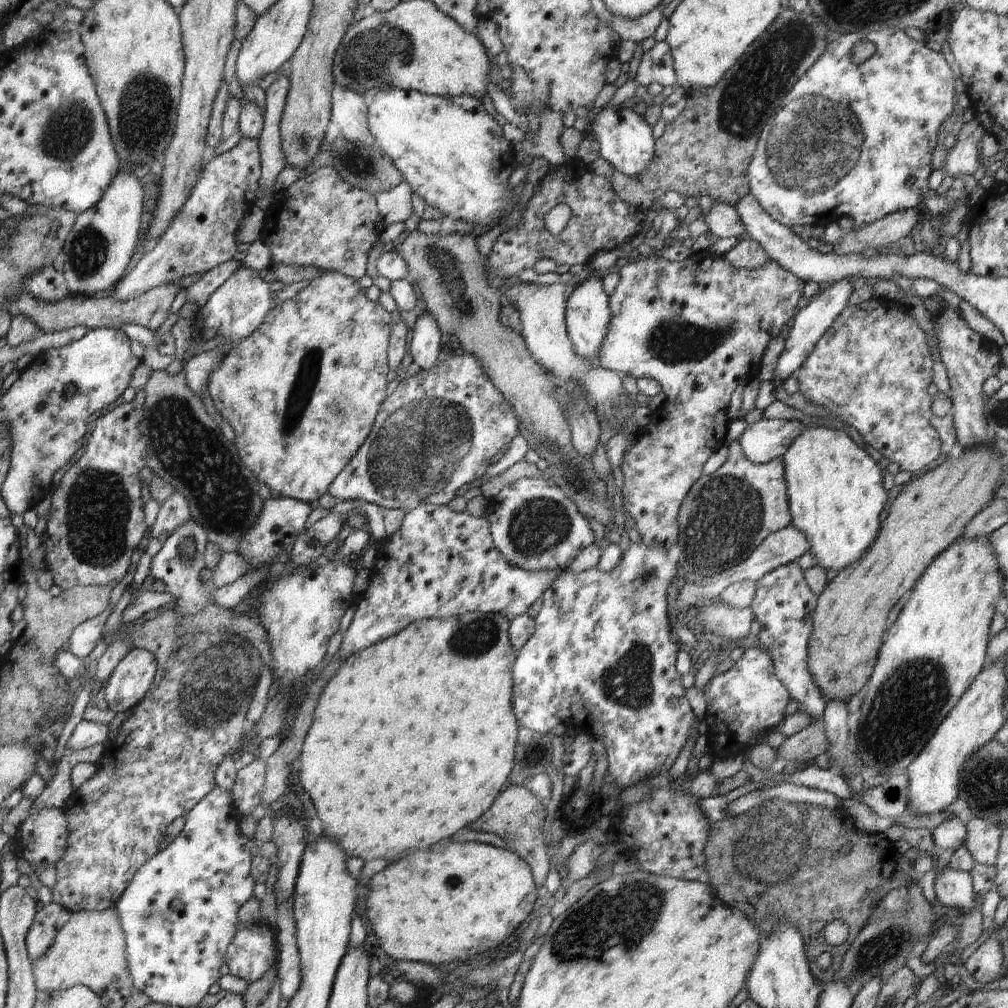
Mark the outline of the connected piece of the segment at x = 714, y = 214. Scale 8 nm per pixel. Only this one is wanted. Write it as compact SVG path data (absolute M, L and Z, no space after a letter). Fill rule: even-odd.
M714 203L708 214L702 216L707 230L714 239L738 238L745 228L735 207L728 203Z

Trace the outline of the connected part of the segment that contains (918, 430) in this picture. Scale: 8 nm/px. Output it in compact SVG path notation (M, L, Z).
M872 296L858 305L848 304L792 376L810 402L828 408L832 415L842 418L844 428L858 441L864 440L880 452L883 464L896 462L900 471L908 470L913 475L921 473L941 453L940 437L930 421L932 397L928 386L933 382L932 359L927 334L918 327L906 305Z

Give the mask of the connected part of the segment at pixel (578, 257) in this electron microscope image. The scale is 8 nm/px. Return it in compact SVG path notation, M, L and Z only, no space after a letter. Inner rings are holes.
M566 165L549 171L536 186L517 225L495 240L484 259L486 264L492 266L496 276L505 280L516 278L523 270L532 268L540 258L552 258L558 266L586 266L598 251L618 252L640 241L648 210L620 200L615 194L611 179L605 176L595 175L588 169L580 176L568 178L566 174ZM558 204L567 204L572 214L567 227L560 234L552 235L547 229L544 214Z

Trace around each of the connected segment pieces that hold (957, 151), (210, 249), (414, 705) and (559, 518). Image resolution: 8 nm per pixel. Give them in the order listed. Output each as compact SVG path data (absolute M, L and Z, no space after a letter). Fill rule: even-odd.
M975 118L963 124L956 145L948 152L944 162L946 175L970 175L979 181L987 174L983 164L978 162L979 140L984 132L983 126Z
M242 137L229 151L210 157L197 183L168 230L141 260L115 285L110 298L125 303L151 288L168 285L190 274L204 274L219 264L231 261L236 254L235 232L240 221L256 200L260 180L258 140Z
M466 613L452 618L422 619L411 622L391 637L375 642L364 650L353 652L345 658L318 699L299 756L301 791L308 792L317 809L317 816L323 822L322 834L338 841L347 856L360 857L366 862L373 858L384 858L386 850L396 856L406 848L430 848L440 840L446 841L446 838L454 836L458 830L462 830L480 818L480 815L484 814L495 801L514 766L515 748L520 731L520 724L512 706L511 668L516 660L516 654L516 650L509 641L507 618L496 613Z
M525 478L503 488L490 498L486 519L500 554L525 571L566 570L584 547L595 542L588 519L552 480Z

